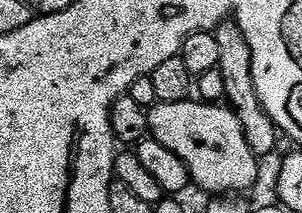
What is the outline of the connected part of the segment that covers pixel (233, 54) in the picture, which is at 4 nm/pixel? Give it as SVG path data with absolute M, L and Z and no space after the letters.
M224 19L212 33L218 43L217 69L221 72L225 82L225 99L238 116L251 151L257 158L264 158L275 150L278 140L280 141L280 133L270 120L269 114L262 108L261 101L258 100L257 89L254 88L253 82L253 57L250 56L250 46L242 36L240 26L237 25L235 19Z

